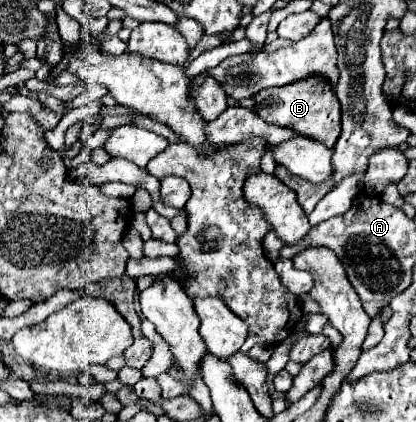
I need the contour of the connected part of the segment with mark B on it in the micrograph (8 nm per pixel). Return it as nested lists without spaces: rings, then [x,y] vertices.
[[[310,77],[304,81],[296,81],[284,87],[270,87],[260,91],[256,97],[258,117],[262,117],[270,125],[292,129],[304,137],[316,139],[324,143],[326,147],[334,147],[338,135],[340,135],[340,103],[326,79]]]

